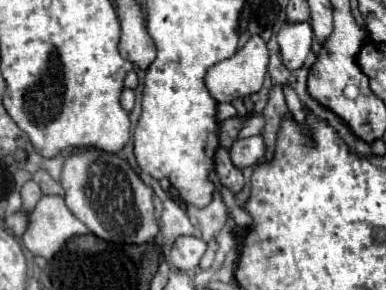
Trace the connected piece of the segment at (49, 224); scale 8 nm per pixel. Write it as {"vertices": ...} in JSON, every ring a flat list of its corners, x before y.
{"vertices":[[42,195,30,213,30,225,22,237,28,251,52,259,68,237,88,233,86,225,76,219,62,197]]}

